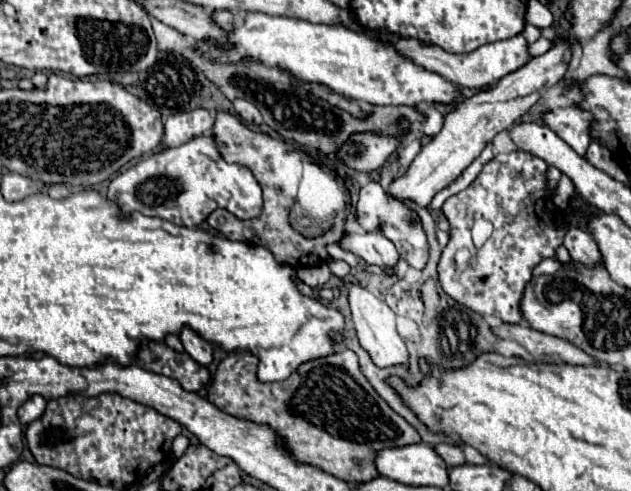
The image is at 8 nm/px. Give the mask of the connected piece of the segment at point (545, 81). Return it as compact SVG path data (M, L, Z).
M556 39L554 49L540 57L532 57L532 63L528 63L528 67L522 67L512 75L506 75L494 87L462 101L452 113L446 115L442 131L428 145L422 147L422 151L410 163L406 173L390 183L388 193L398 199L410 199L416 201L418 205L428 207L432 197L444 187L448 187L500 131L510 129L552 85L564 79L568 63L570 63L568 43Z

